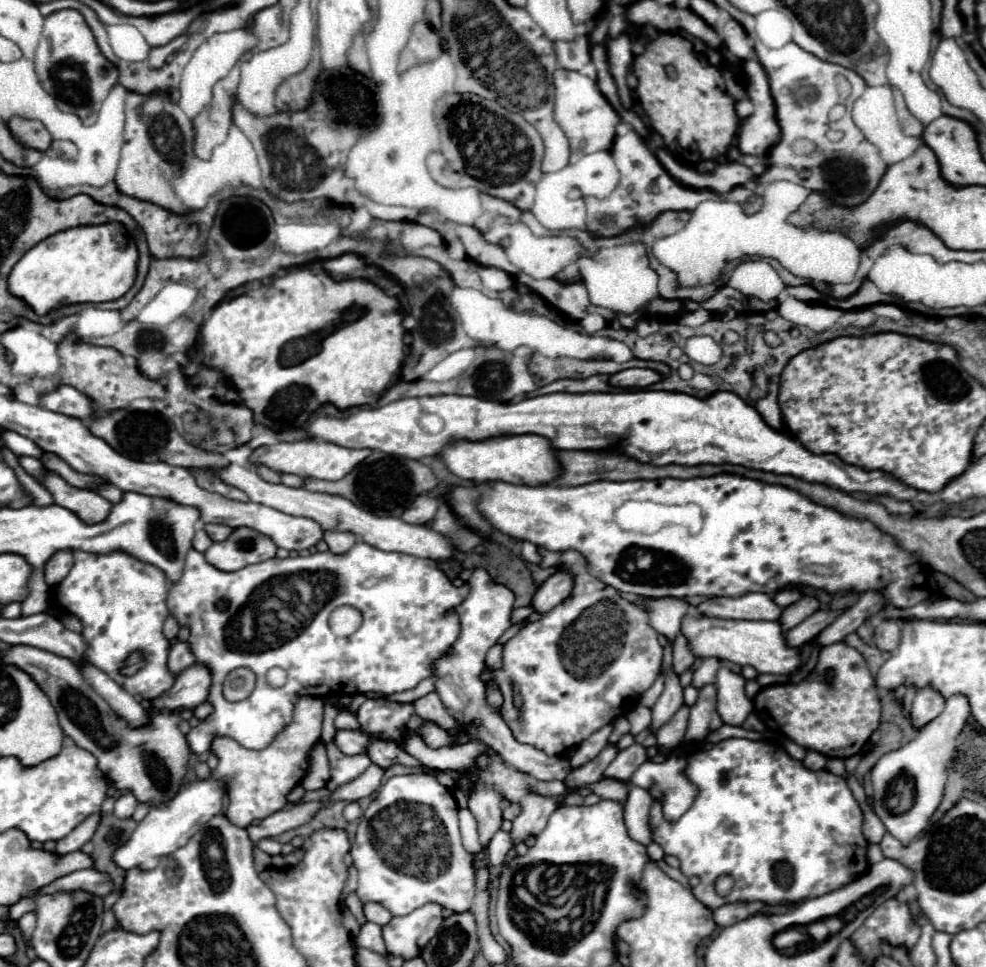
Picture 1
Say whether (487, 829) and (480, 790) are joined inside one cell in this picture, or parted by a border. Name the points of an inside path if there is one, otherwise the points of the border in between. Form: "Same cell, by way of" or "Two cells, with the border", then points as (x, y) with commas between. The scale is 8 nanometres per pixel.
Same cell, by way of (481, 810)

